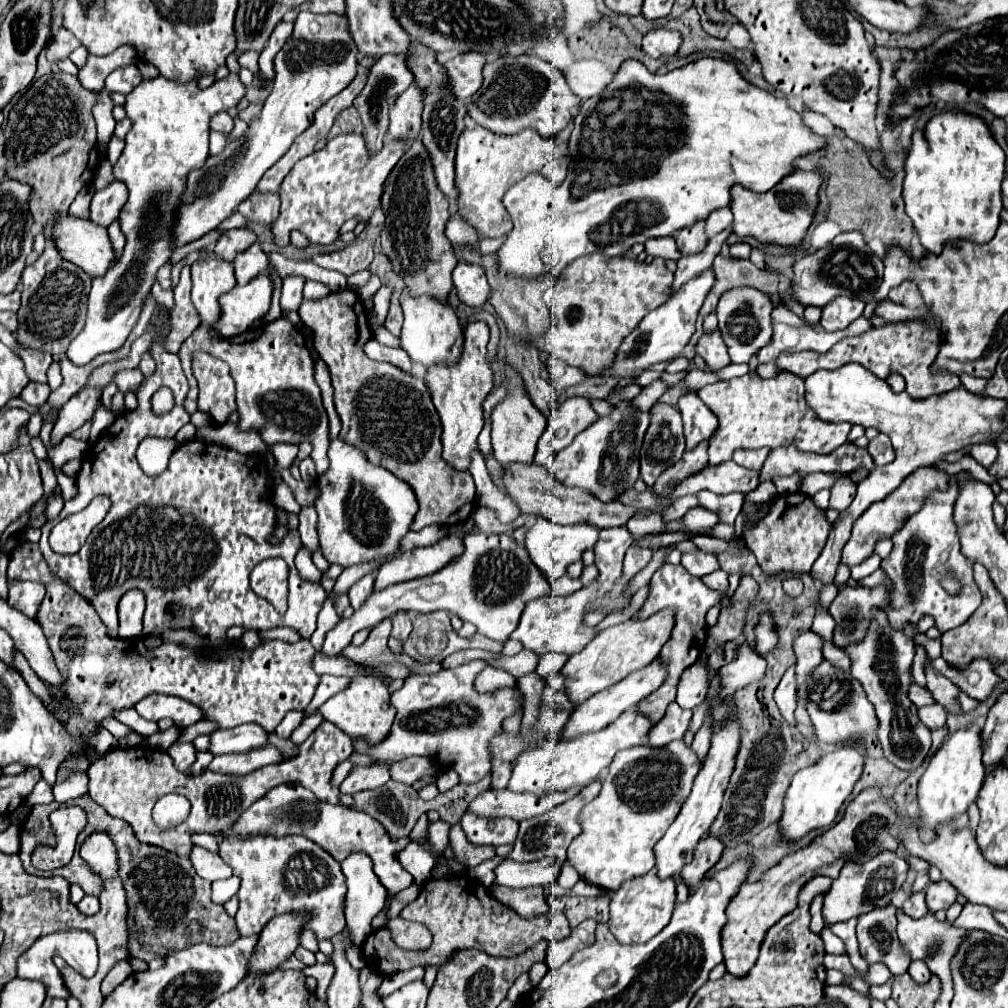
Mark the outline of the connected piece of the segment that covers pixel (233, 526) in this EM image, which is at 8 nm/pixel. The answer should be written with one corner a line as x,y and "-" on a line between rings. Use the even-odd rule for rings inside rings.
164,310
160,314
160,322
152,326
160,336
156,336
150,342
150,356
156,362
156,370
151,376
144,376
136,396
138,406
134,410
124,410
116,416
116,420
110,424
110,428
90,446
82,460
82,468
76,476
76,488
78,494
70,500
64,500
64,508
58,514
58,518
66,518
70,512
78,512
84,508
94,496
106,494
112,498
112,508
106,514
106,518
90,532
86,544
76,554
58,554
50,550
48,534
52,526
56,526
56,520
46,522
42,526
42,538
38,542
40,552
44,560
48,560
50,572
60,578
64,584
74,588
78,594
86,596
90,604
100,614
102,622
108,630
119,627
118,600
122,594
130,588
140,588
146,596
146,612
144,612
144,634
152,634
154,626
156,630
162,628
192,628
202,636
210,638
210,644
226,644
226,631
232,624
256,628
256,630
268,630
274,626
290,626
294,628
302,638
310,638
310,634
316,630
316,616
322,610
322,604
326,600
326,590
320,582
302,580
296,566
294,556
300,548
300,536
298,532
288,532
286,538
282,538
278,544
272,544
270,538
274,536
276,528
276,508
270,502
270,476
266,464
260,460
260,456
244,456
240,452
228,450
218,444
208,442
186,442
182,444
170,458
168,470
164,470
160,476
146,476
138,462
136,462
136,448
140,444
140,438
146,436
158,436
158,438
172,438
176,432
190,422
190,414
184,410
184,400
188,394
188,378
184,376
180,356
176,352
166,350
166,336
170,332
170,310
-
160,386
168,386
174,392
174,408
168,414
154,416
152,414
150,400
152,393
-
282,556
288,562
290,575
288,577
288,609
284,616
276,612
276,608
250,588
250,572
252,568
266,560
-
168,604
178,604
176,612
170,612

